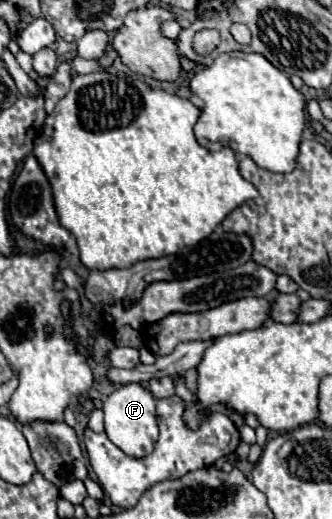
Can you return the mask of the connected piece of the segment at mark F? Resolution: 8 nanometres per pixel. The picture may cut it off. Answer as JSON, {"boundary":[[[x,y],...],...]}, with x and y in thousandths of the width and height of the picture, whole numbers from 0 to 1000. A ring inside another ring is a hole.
{"boundary":[[[380,740],[343,751],[313,775],[313,813],[325,844],[386,879],[434,882],[458,871],[476,848],[476,821],[470,821],[470,767],[446,748],[428,740]]]}

